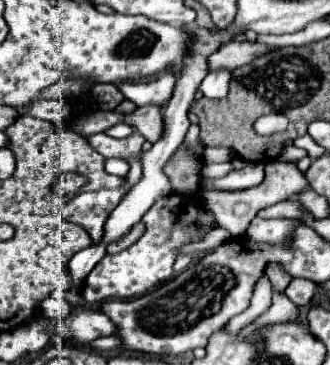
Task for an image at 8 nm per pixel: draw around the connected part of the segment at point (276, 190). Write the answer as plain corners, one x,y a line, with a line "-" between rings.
273,163
267,165
265,169
265,183
261,183
259,187
253,189
245,189
245,191
201,191
201,199
205,201
205,205
209,205
209,209
213,209
219,227
227,229
233,237
241,237
241,233
245,233
245,229
249,227
249,221
253,221
253,217
257,215
259,209
271,207
279,201
289,199
291,195
307,189
309,185
305,185
305,177
303,173
297,169
295,163

